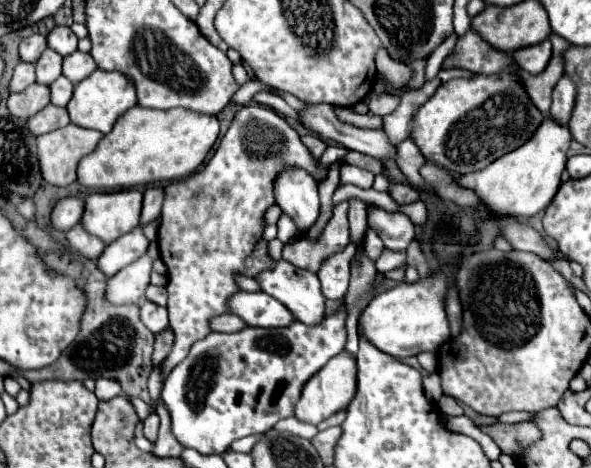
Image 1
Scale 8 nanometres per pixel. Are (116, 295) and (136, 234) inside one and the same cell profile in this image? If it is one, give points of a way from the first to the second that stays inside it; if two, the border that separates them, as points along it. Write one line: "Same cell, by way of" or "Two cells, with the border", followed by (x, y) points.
Two cells, with the border (109, 278), (116, 275), (120, 269), (124, 269), (130, 263), (140, 259), (148, 250), (149, 243)

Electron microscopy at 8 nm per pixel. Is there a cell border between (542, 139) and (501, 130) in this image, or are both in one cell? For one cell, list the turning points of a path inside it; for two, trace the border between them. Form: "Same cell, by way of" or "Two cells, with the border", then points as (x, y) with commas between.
Two cells, with the border (459, 177), (474, 171), (481, 171), (490, 163), (502, 157), (502, 155), (521, 147), (534, 134), (534, 131), (545, 119), (545, 116)

